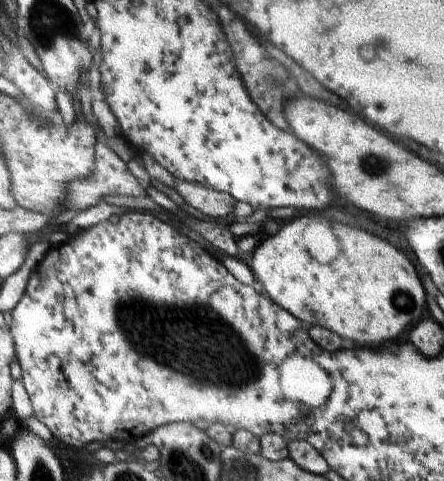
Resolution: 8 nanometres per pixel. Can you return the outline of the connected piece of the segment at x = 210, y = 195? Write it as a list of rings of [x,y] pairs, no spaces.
[[[175,179],[175,190],[187,204],[211,217],[227,217],[233,214],[237,204],[230,194],[185,180]]]

